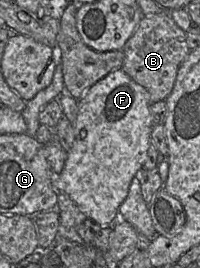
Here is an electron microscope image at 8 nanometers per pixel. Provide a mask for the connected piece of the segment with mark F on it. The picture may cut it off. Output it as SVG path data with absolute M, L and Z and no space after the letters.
M121 68L91 86L78 100L75 139L60 174L52 184L66 193L78 208L101 227L110 227L126 199L133 178L143 169L154 127L147 90Z

